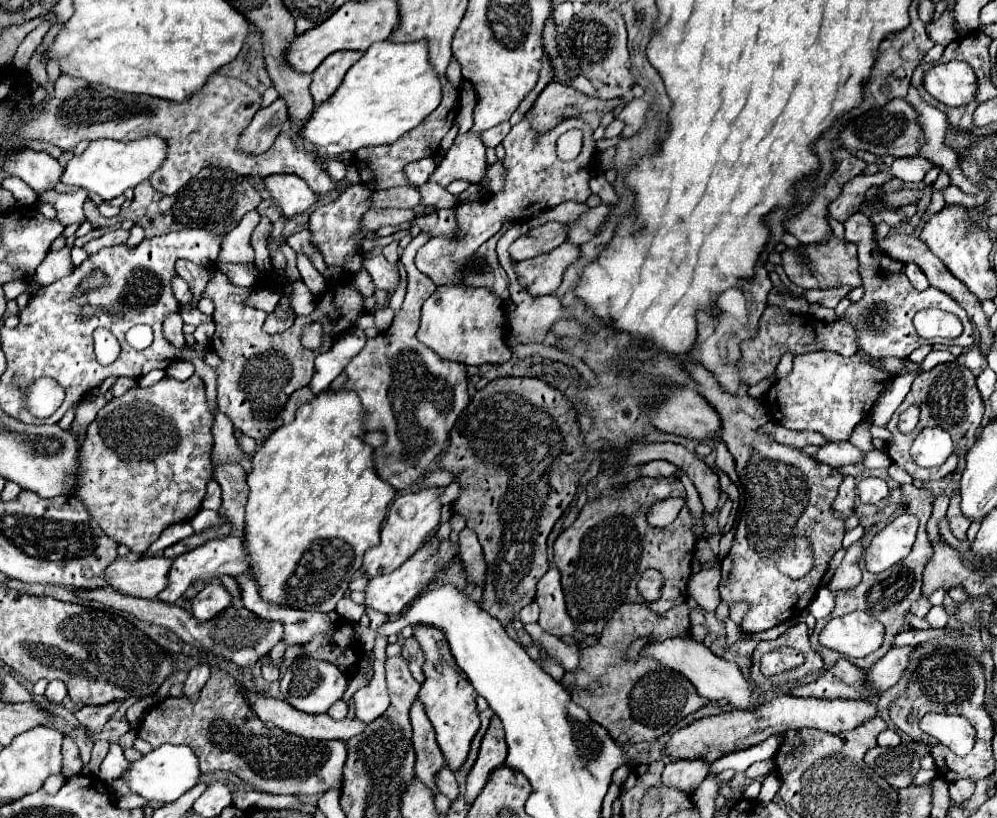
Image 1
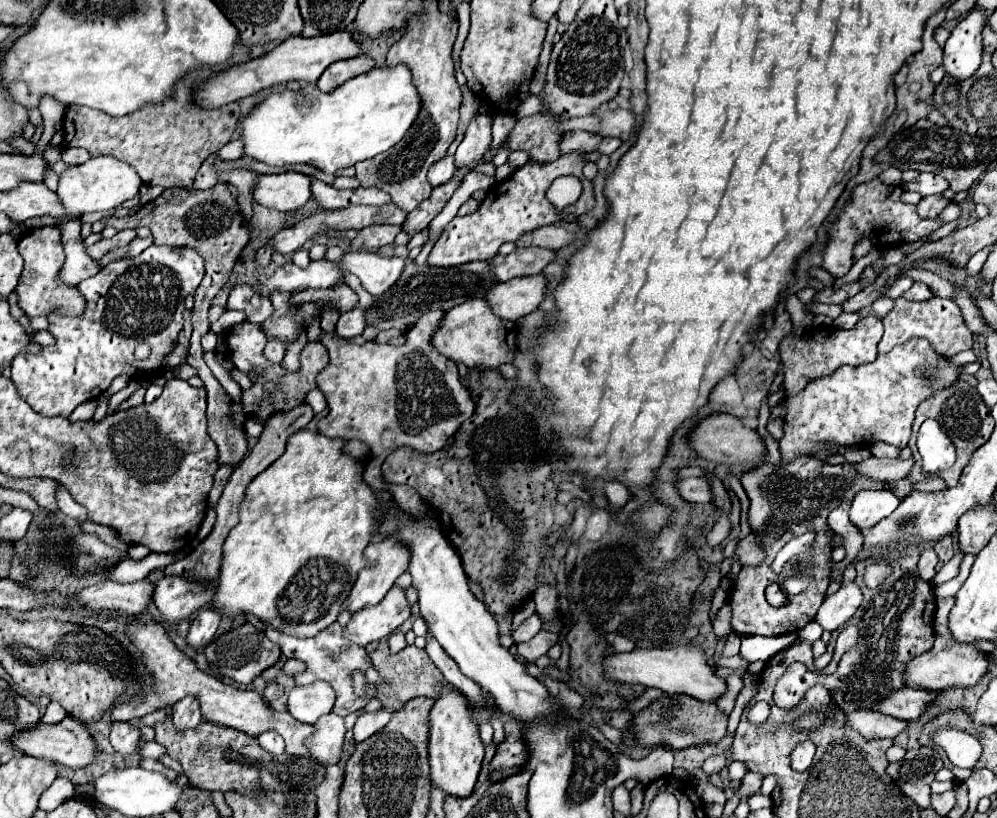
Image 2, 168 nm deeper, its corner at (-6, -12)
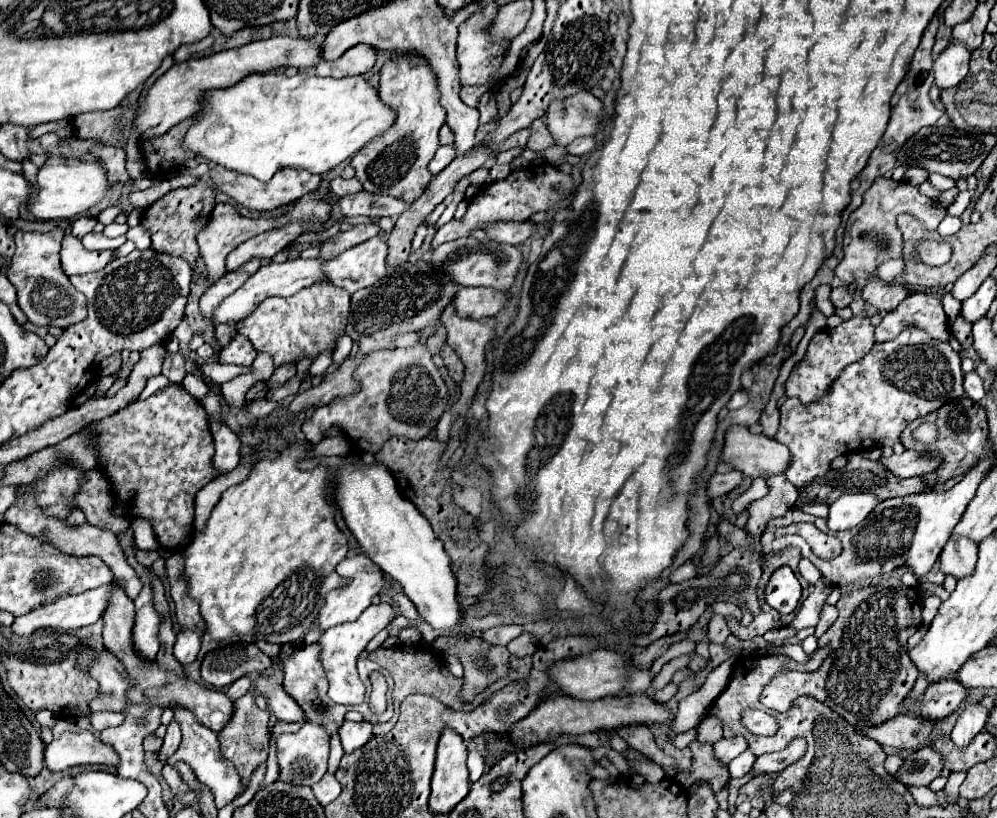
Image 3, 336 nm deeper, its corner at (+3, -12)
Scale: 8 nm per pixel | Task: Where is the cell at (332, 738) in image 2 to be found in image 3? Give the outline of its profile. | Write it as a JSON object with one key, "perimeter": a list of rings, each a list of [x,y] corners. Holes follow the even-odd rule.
{"perimeter":[[[304,722],[304,726],[294,734],[282,734],[276,738],[280,780],[288,784],[312,786],[326,774],[330,736],[318,724]],[[298,766],[304,766],[302,776],[294,776]]]}

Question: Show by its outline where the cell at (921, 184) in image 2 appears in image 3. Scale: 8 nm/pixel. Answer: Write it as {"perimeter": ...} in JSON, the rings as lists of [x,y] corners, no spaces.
{"perimeter":[[[930,174],[930,184],[938,190],[950,190],[956,186],[956,182],[952,178],[946,178],[946,176],[940,176],[940,174]]]}

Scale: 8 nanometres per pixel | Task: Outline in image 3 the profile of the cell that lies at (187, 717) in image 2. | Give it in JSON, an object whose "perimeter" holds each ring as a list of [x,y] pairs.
{"perimeter":[[[172,720],[172,722],[168,724],[168,730],[166,730],[164,744],[162,744],[160,752],[158,752],[158,760],[160,760],[162,764],[166,764],[168,756],[172,756],[172,754],[178,750],[178,746],[180,746],[180,726],[178,726],[176,720]]]}

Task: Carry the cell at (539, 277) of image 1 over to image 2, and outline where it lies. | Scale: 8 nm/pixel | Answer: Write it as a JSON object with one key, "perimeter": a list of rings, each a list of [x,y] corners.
{"perimeter":[[[539,272],[535,276],[523,276],[509,282],[501,282],[487,294],[487,302],[493,312],[503,320],[517,320],[537,310],[545,300],[549,278]]]}

